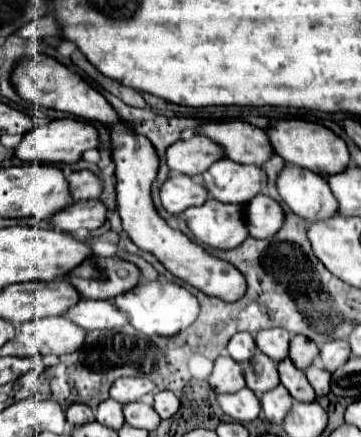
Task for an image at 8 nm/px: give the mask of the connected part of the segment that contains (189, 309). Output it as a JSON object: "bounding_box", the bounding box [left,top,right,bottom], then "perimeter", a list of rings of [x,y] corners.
{"bounding_box":[115,277,199,337],"perimeter":[[[161,277],[149,283],[139,283],[131,291],[121,293],[119,297],[115,297],[115,305],[121,313],[127,315],[129,325],[133,325],[133,329],[137,329],[139,333],[165,335],[165,337],[177,335],[179,331],[187,329],[197,319],[199,313],[199,303],[195,295],[191,295],[185,287],[179,287]]]}

